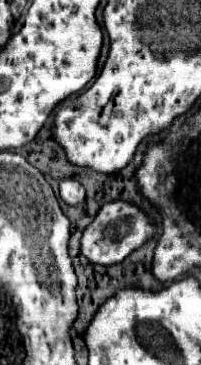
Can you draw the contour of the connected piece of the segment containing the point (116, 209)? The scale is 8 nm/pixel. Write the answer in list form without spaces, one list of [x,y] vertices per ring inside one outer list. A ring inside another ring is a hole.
[[[125,200],[107,202],[97,212],[95,220],[85,228],[81,238],[81,254],[87,256],[93,264],[113,266],[125,260],[133,250],[141,248],[147,240],[151,240],[155,232],[157,228],[153,224],[153,218],[149,218],[137,204],[125,202]],[[105,230],[107,230],[107,238],[105,238]]]

